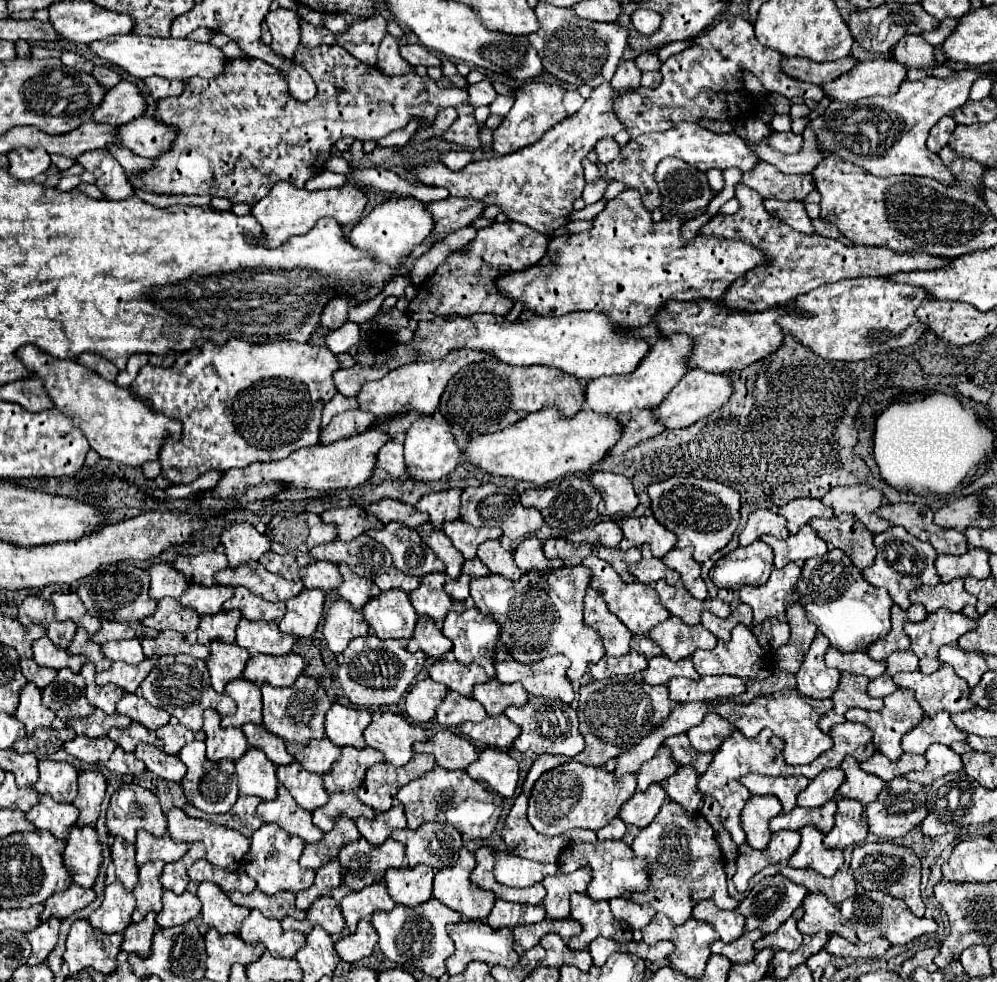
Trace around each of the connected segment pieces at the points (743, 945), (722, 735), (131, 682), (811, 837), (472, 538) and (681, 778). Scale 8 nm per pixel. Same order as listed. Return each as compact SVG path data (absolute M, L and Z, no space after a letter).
M754 930L754 932L744 932L738 940L734 942L722 942L722 940L716 940L710 950L712 954L724 954L726 958L730 958L732 964L746 964L754 958L756 950L754 950L754 942L762 936L760 930Z
M708 714L698 726L688 730L688 738L698 752L716 754L716 750L732 732L734 732L734 726L726 718L718 714Z
M146 658L144 662L130 666L126 662L114 662L108 670L96 674L96 684L116 684L124 692L136 692L140 688L140 682L148 676L152 666L156 664L158 658Z
M804 826L800 830L802 842L798 850L790 856L788 864L792 868L810 868L824 876L834 876L836 870L842 866L844 856L842 850L828 850L822 846L824 834L814 826Z
M462 520L446 522L442 530L452 540L454 548L458 548L462 552L462 556L466 560L472 560L476 556L476 548L484 540L488 540L488 538L502 538L500 530L496 530L496 528L472 528L472 524L466 524Z
M684 766L678 768L670 778L662 782L662 788L670 796L670 800L678 802L684 810L698 812L702 806L702 794L698 790L698 774L694 768Z

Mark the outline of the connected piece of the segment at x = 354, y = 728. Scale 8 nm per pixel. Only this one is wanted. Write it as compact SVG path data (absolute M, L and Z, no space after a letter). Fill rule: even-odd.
M334 702L330 710L326 712L326 736L336 744L336 746L354 746L354 748L364 748L364 728L370 724L372 714L368 710L360 708L350 708Z

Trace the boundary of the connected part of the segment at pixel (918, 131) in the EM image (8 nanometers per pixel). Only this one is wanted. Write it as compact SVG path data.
M960 70L952 78L940 80L926 76L922 80L904 80L896 94L888 98L862 98L856 102L830 102L830 106L818 116L806 122L814 130L816 142L848 162L876 174L908 174L908 176L932 176L944 184L952 184L954 178L940 162L938 154L926 148L930 128L962 106L968 100L972 82L980 76L978 70Z

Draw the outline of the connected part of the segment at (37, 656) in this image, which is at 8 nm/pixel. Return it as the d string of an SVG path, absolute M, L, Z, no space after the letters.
M46 636L34 642L34 660L40 666L48 666L48 668L54 668L54 670L70 668L74 674L78 674L82 664L86 662L84 656L68 656L66 650L56 648Z

